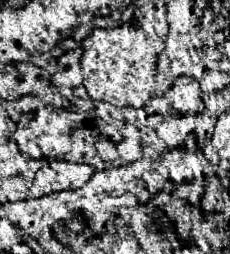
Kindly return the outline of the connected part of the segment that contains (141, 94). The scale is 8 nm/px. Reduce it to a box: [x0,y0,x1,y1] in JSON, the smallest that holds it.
[83,24,157,108]

